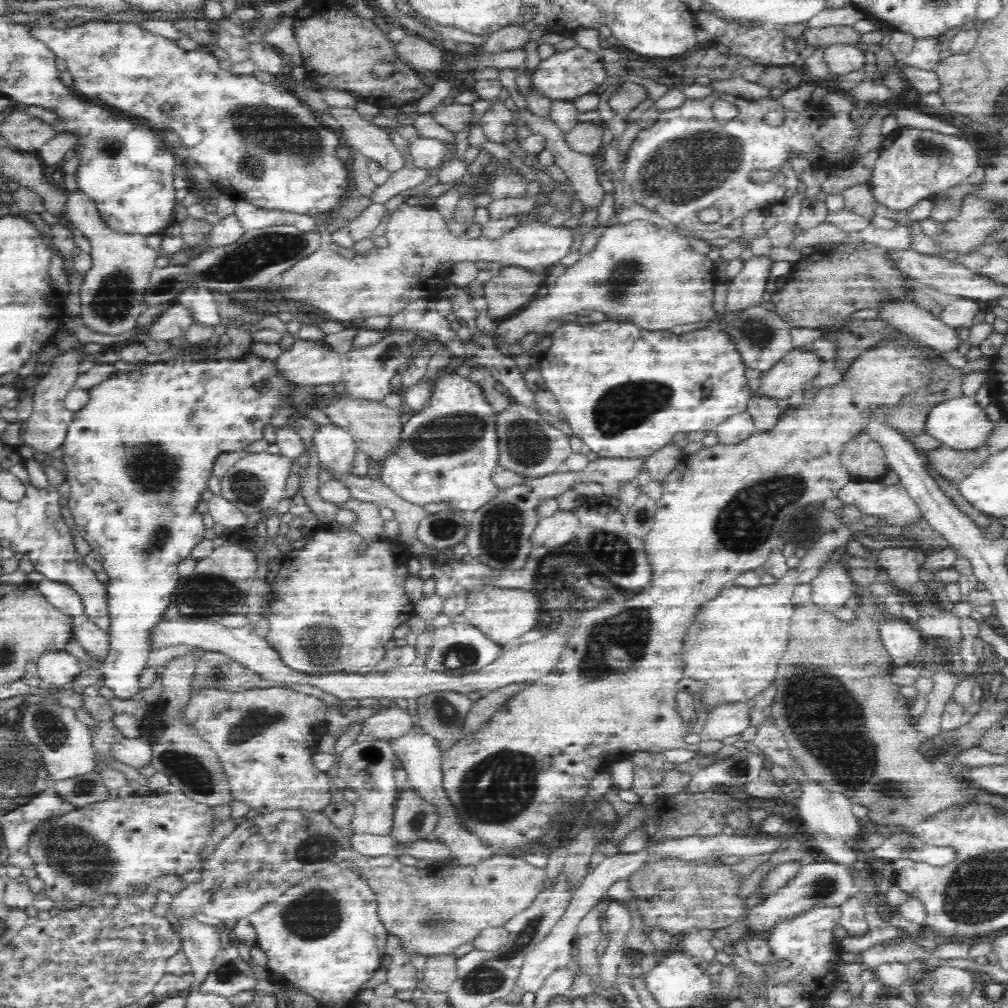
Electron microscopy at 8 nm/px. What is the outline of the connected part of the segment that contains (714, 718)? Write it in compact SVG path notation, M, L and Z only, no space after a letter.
M738 702L736 704L722 704L710 716L700 732L701 740L719 740L727 736L737 736L752 722L752 704Z

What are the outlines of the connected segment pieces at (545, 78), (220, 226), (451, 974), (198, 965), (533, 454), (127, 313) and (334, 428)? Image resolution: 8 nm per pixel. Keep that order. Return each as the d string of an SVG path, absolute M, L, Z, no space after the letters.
M576 46L564 52L555 51L552 56L546 57L546 60L541 60L529 76L531 88L554 103L573 102L586 94L593 93L606 80L607 74L602 68L602 61L598 54Z
M233 214L228 215L224 218L220 218L217 223L214 223L206 233L206 236L198 244L190 245L184 243L180 246L179 251L194 255L205 249L236 242L240 236L242 236L243 232L244 228L239 225L236 217Z
M454 954L426 959L425 969L420 974L424 986L432 992L447 992L456 977L457 968Z
M195 918L180 920L181 950L191 966L194 984L187 991L198 990L199 984L208 976L214 957L225 942L223 929L200 923Z
M514 401L493 414L498 447L498 466L523 479L544 478L567 470L571 438L546 421L535 408Z
M82 192L69 194L64 214L90 242L91 265L83 274L84 279L78 288L81 302L80 322L88 331L106 336L124 337L136 329L138 316L146 309L146 288L150 276L156 270L156 260L165 255L158 248L148 244L148 235L140 232L126 232L106 225L98 206Z
M332 423L319 424L312 434L309 447L324 465L342 473L350 473L352 470L357 448L348 429Z

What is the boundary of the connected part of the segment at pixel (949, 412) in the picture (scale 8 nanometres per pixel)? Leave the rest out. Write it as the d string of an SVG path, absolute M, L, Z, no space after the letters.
M962 395L934 405L923 420L923 432L948 448L963 451L984 445L992 425L993 423L987 419L984 410L979 407L975 399Z

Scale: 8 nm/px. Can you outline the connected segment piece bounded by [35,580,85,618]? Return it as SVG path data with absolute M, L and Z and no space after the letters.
M44 580L42 583L36 584L35 587L54 610L72 618L85 614L85 603L70 586Z

